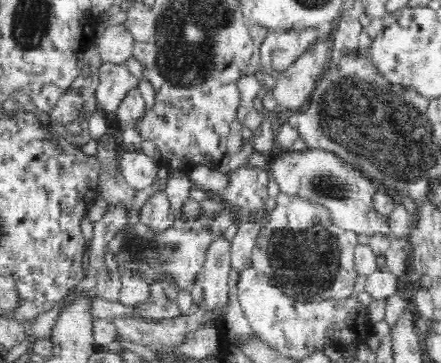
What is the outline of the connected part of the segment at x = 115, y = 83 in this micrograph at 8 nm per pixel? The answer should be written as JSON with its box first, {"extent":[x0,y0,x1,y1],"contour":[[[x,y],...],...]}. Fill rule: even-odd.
{"extent":[95,62,137,113],"contour":[[[104,62],[99,72],[100,83],[95,91],[97,106],[106,113],[117,111],[120,100],[137,85],[137,79],[124,64]]]}

